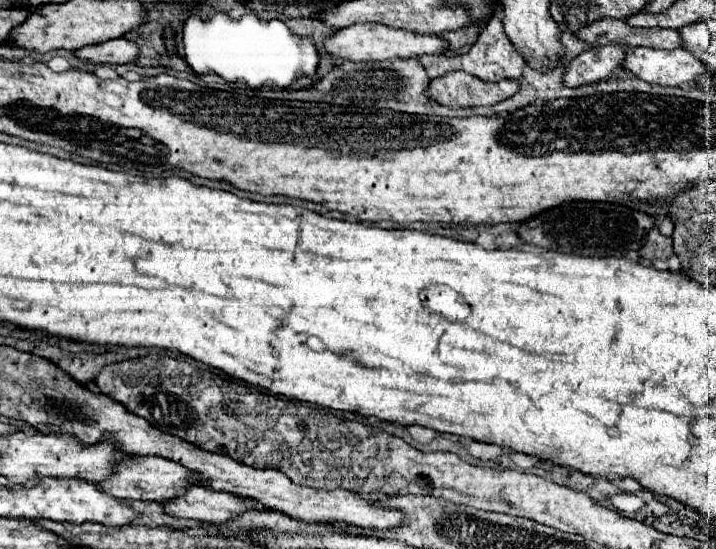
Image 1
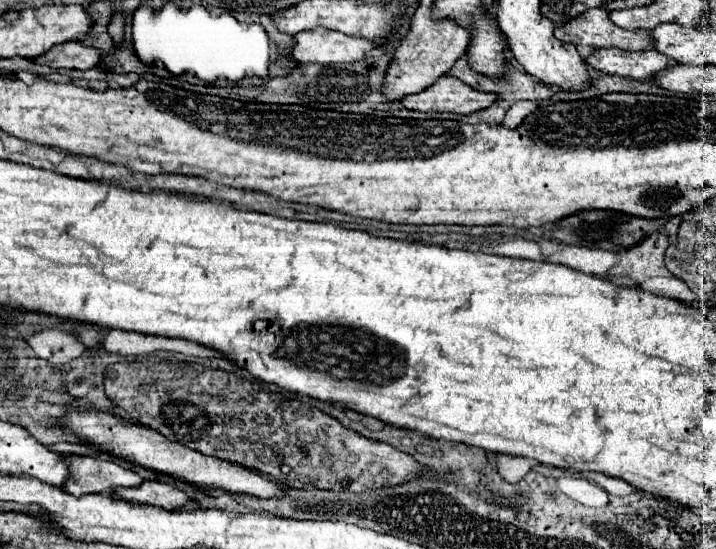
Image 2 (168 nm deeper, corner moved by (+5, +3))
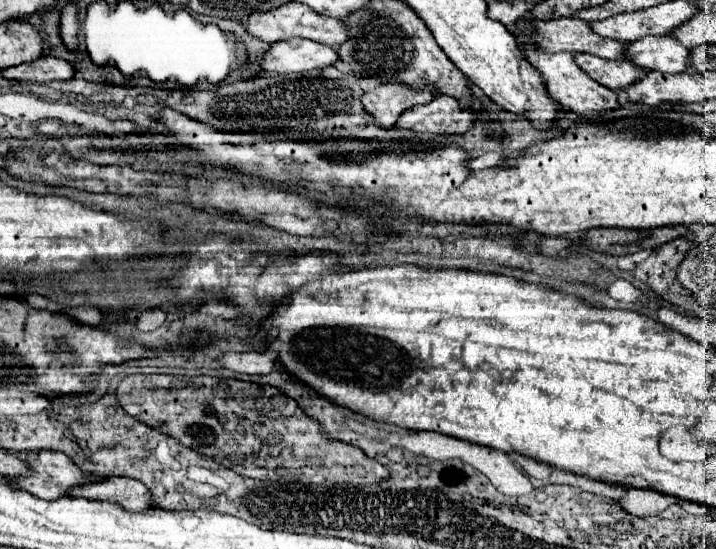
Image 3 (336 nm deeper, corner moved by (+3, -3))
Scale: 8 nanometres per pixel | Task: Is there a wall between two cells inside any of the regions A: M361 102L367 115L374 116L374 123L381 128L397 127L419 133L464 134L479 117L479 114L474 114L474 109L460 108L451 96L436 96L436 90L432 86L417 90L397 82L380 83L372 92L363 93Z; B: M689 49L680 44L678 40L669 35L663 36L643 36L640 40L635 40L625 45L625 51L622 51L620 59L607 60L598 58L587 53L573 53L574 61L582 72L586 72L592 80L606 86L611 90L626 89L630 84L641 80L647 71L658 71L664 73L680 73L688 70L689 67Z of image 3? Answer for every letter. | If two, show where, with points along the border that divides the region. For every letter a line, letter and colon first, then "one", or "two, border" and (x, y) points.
A: two, border (435, 95), (426, 103), (414, 105), (406, 109), (395, 120), (395, 126)
B: two, border (620, 59), (629, 59), (646, 71)

